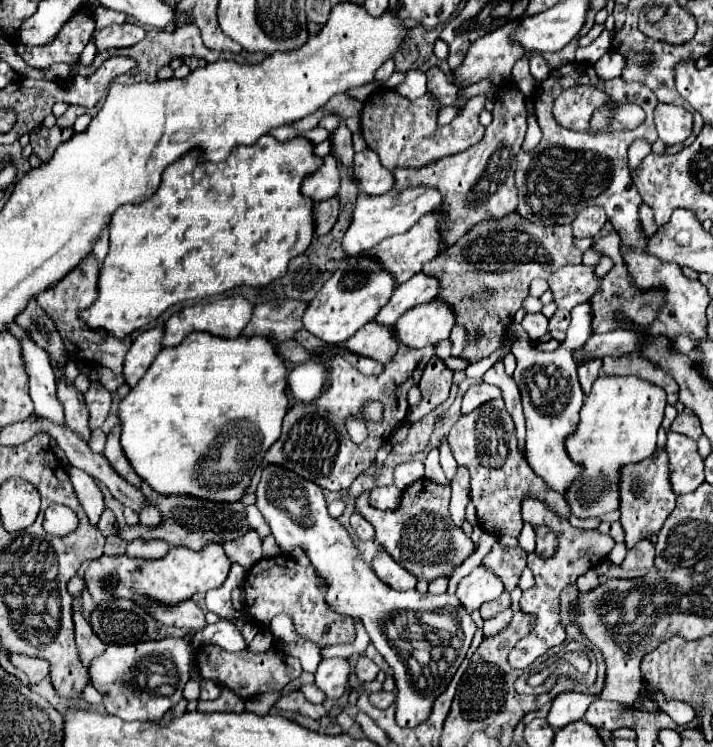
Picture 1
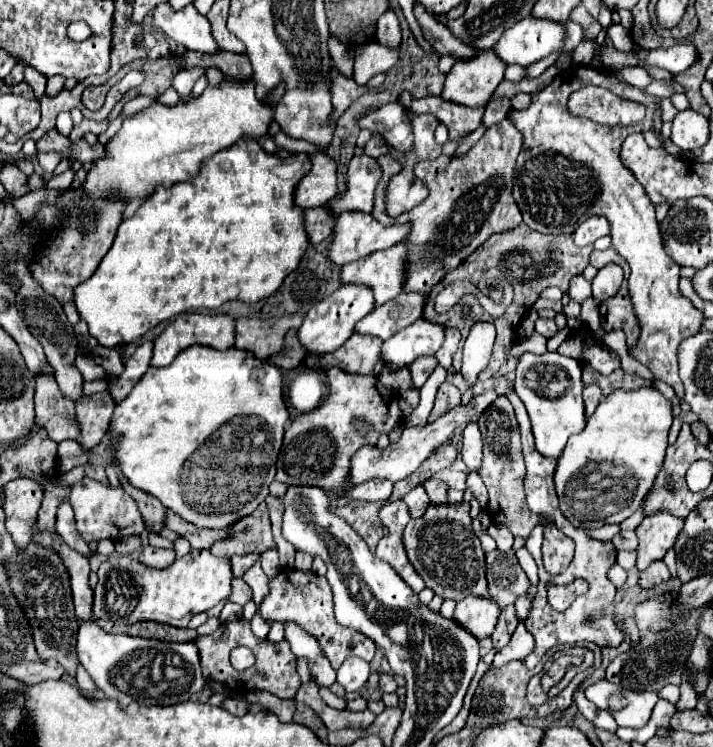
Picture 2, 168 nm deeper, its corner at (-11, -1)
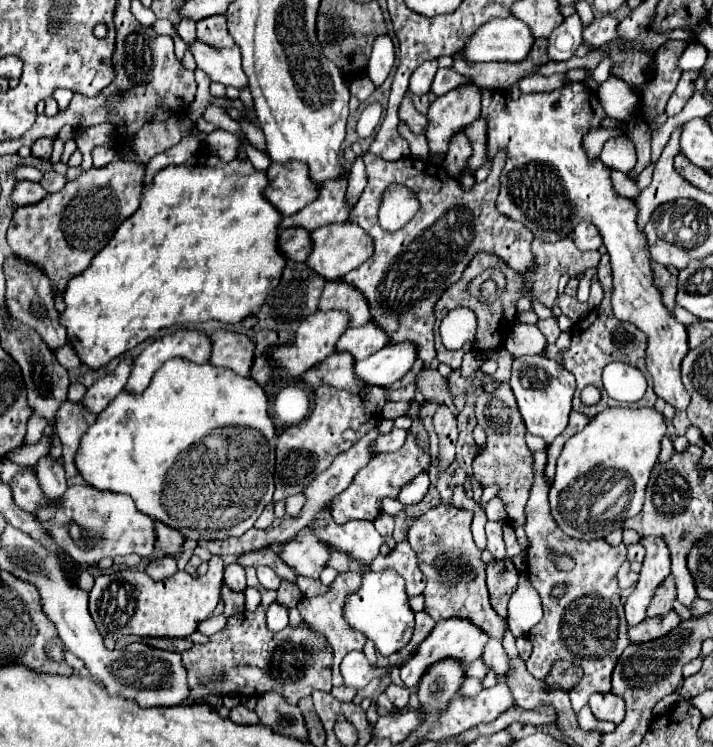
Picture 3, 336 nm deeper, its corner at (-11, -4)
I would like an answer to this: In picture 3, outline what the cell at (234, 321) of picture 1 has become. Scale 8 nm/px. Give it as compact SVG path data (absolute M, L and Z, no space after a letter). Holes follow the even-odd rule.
M176 330L170 332L166 336L162 336L160 340L152 342L136 360L134 366L130 370L130 378L126 384L126 392L130 394L142 394L154 372L172 358L184 358L188 362L194 364L204 364L208 362L208 354L210 354L210 338L194 332L194 330Z

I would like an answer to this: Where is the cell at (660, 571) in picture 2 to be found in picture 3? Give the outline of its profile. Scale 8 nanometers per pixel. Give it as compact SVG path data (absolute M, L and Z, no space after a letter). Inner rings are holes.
M668 576L662 586L656 590L654 598L652 598L652 604L648 608L648 616L650 618L662 618L666 616L672 608L674 608L674 600L676 600L676 586L674 586L674 580L672 576Z

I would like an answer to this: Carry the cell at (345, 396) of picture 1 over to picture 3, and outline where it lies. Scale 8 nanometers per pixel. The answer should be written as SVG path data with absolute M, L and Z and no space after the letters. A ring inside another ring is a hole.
M320 386L314 390L314 406L310 414L290 428L286 428L276 442L276 474L274 474L274 502L284 500L292 494L304 492L304 488L324 472L332 460L354 446L372 426L376 426L376 416L366 416L362 410L362 400L358 394L338 390L332 386Z

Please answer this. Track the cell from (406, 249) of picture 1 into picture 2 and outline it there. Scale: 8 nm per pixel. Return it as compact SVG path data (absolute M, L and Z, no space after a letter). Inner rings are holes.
M400 241L398 245L376 251L368 257L352 261L342 267L342 283L364 283L374 289L376 307L398 297L404 291L404 281L408 277L408 245Z

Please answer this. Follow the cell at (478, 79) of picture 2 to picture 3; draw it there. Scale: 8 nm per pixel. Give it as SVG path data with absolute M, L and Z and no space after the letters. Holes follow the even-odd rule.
M464 84L436 98L426 118L426 138L430 154L436 158L444 158L452 136L480 118L480 88L476 88L474 84Z

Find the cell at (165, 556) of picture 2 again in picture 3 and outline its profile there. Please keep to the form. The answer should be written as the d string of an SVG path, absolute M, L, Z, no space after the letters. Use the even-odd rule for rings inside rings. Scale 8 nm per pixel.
M164 556L160 560L152 560L146 574L154 580L164 580L164 578L170 578L172 574L176 574L178 568L176 568L176 560L172 556Z

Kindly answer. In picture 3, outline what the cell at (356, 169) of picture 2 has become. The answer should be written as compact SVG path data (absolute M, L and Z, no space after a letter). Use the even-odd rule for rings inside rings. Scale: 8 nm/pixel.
M348 176L340 180L328 180L318 186L318 196L314 202L304 206L304 210L296 212L294 216L280 220L280 230L284 228L304 228L304 230L316 230L324 224L332 222L346 222L350 216L350 208L344 202L348 188Z

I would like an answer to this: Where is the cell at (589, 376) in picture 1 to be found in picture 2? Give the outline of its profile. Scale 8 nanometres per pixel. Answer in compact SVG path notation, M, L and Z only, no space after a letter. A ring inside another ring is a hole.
M586 385L584 387L584 405L586 405L586 417L590 417L594 413L594 409L598 407L602 399L602 389L600 385Z

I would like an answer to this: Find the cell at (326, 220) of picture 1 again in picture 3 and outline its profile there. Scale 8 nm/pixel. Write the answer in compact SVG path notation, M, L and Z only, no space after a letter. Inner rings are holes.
M286 228L278 234L278 248L286 260L304 262L312 248L310 234L304 228Z

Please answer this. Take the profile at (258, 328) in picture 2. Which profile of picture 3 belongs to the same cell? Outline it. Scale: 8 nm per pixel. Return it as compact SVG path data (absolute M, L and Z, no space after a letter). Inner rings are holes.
M218 330L210 336L212 352L208 364L218 368L230 368L232 372L246 376L254 360L254 344L236 332Z

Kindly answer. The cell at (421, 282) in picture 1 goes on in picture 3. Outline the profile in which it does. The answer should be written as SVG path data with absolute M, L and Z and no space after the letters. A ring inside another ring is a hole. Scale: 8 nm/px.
M368 322L360 328L348 328L336 342L336 352L348 352L354 360L362 360L388 344L388 334L376 324Z

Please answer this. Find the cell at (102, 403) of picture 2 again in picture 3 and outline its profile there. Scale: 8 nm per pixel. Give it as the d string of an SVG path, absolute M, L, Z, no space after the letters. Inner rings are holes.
M64 402L56 416L54 416L54 430L62 442L62 464L66 470L66 478L78 476L78 470L74 466L74 456L80 444L80 436L92 426L96 420L96 414L86 412L80 408L80 404Z

